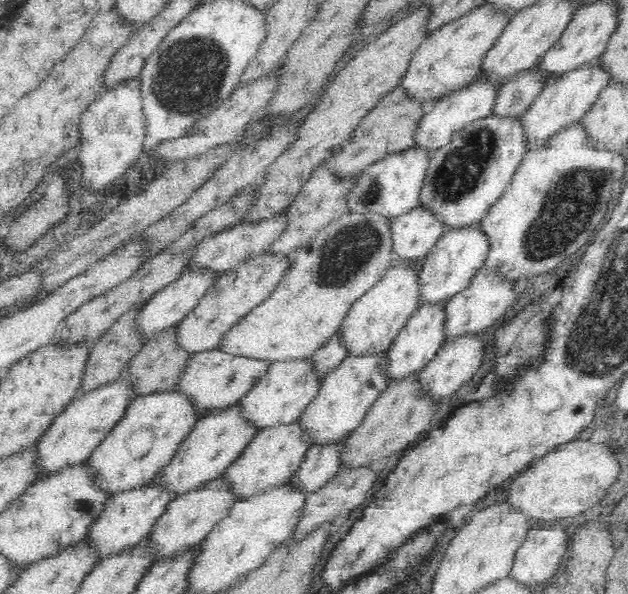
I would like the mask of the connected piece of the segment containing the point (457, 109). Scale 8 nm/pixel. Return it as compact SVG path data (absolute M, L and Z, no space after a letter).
M481 73L478 79L469 86L465 86L457 92L451 92L449 95L442 96L439 101L433 102L423 110L423 114L414 128L413 147L418 150L429 150L432 153L447 146L453 140L453 136L463 130L466 124L489 117L495 106L495 95L498 88L497 84L484 82L484 74Z

